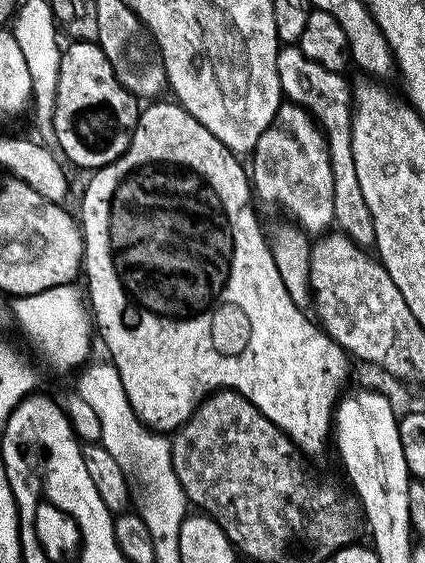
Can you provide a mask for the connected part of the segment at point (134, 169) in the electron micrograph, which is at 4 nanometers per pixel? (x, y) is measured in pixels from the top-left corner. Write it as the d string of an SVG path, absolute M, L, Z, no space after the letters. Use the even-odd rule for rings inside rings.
M154 100L146 104L149 105L146 109L144 106L140 110L129 150L119 159L96 170L90 176L93 178L86 183L85 194L81 197L79 224L85 240L83 277L89 280L87 305L96 332L101 332L101 341L109 352L108 360L119 373L135 415L142 424L158 433L172 434L183 423L187 423L187 419L191 419L191 415L209 394L216 393L218 389L234 389L255 403L255 407L259 407L259 411L263 411L263 415L267 415L275 427L282 429L292 439L302 454L321 453L325 444L331 441L335 406L346 388L344 385L349 377L351 358L302 306L295 303L295 299L291 299L287 287L283 287L279 267L275 267L275 259L269 249L266 230L265 233L261 230L257 213L253 210L255 197L251 192L251 177L246 166L245 169L241 166L242 158L219 143L219 139L215 139L215 135L211 135L211 131L207 131L207 127L203 127L203 123L199 123L199 119L178 105L176 100L165 100Z

